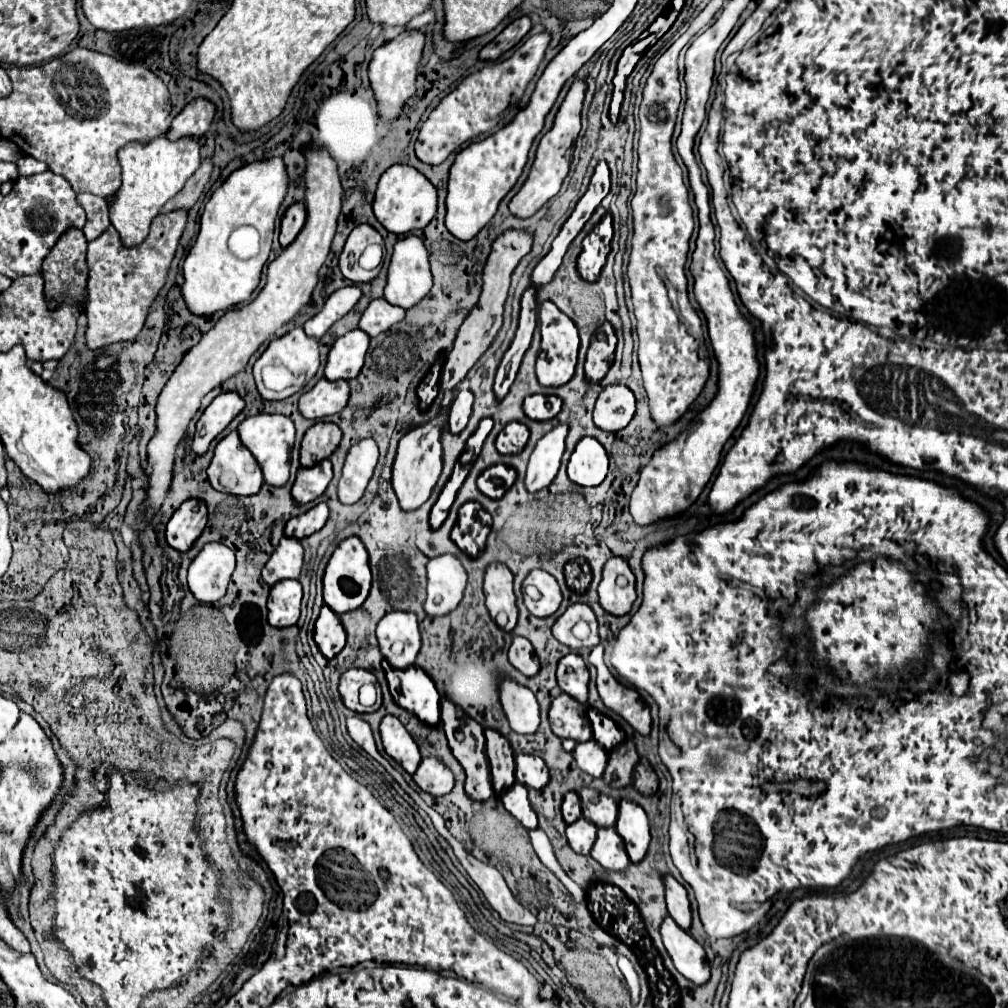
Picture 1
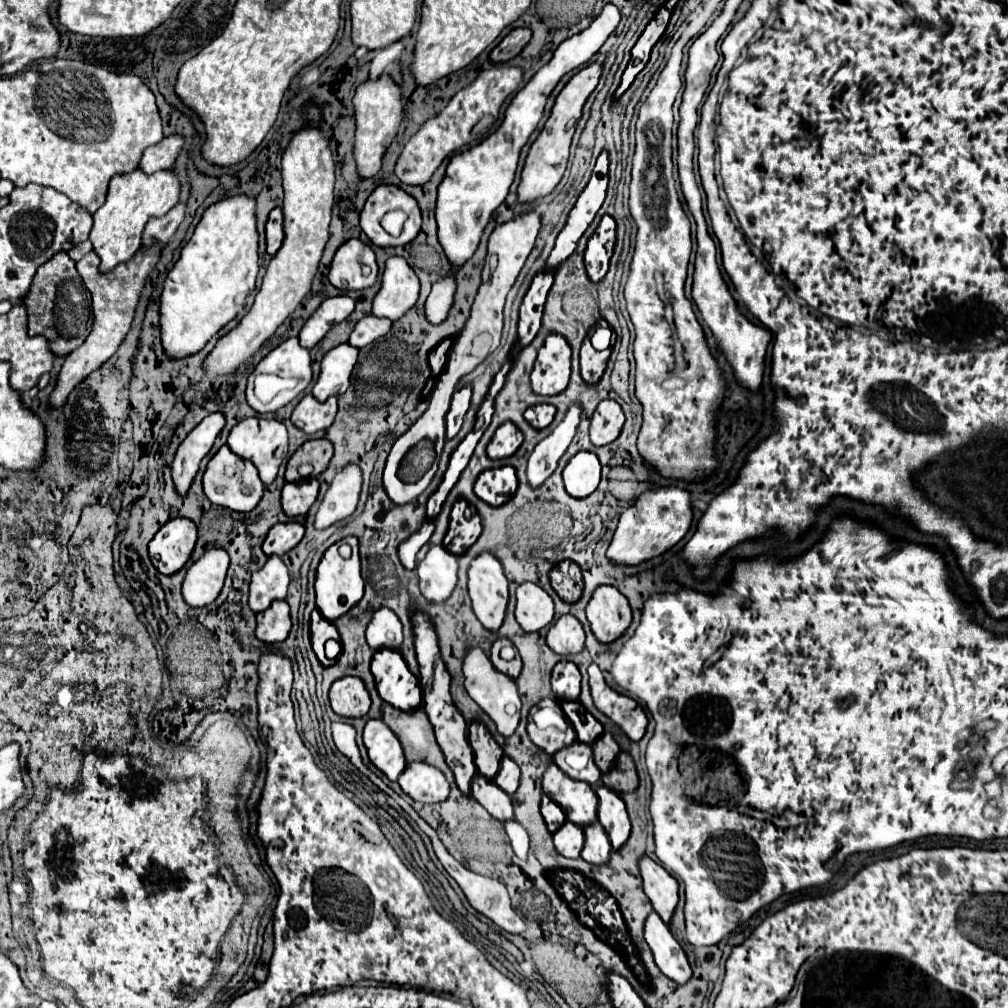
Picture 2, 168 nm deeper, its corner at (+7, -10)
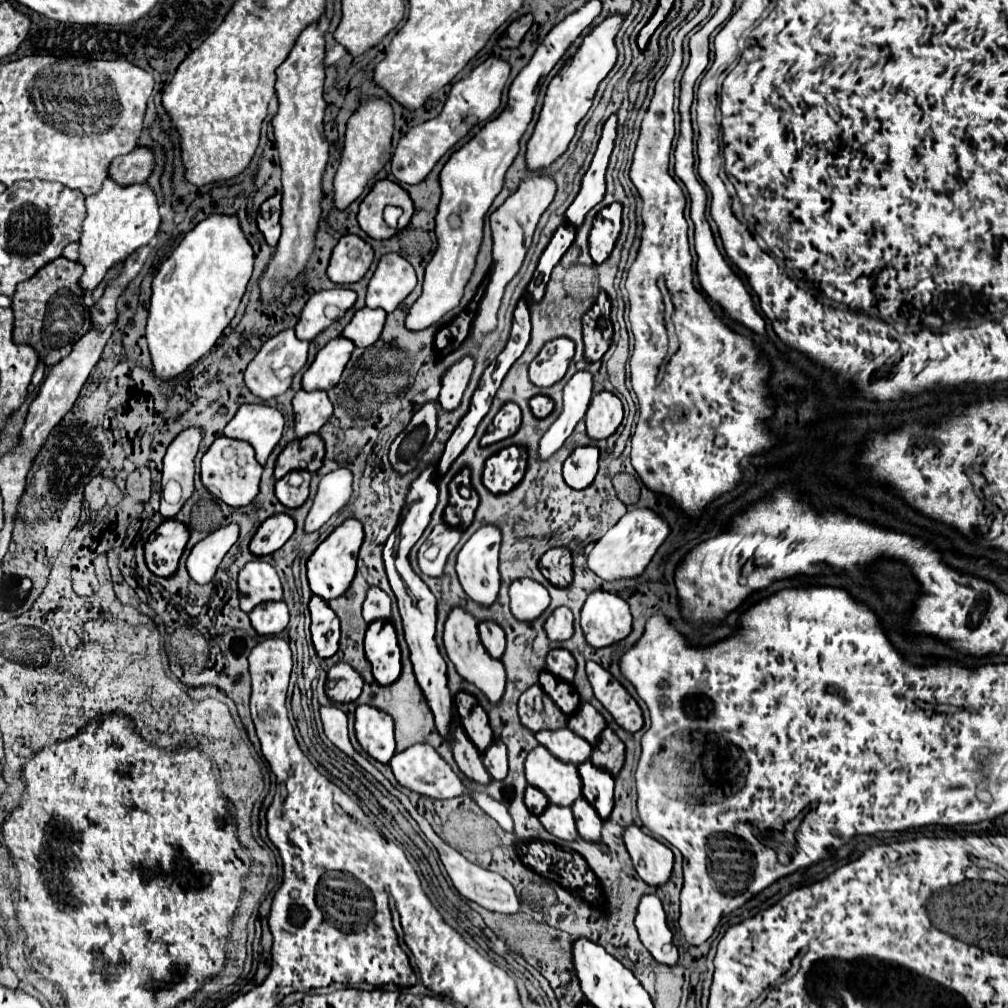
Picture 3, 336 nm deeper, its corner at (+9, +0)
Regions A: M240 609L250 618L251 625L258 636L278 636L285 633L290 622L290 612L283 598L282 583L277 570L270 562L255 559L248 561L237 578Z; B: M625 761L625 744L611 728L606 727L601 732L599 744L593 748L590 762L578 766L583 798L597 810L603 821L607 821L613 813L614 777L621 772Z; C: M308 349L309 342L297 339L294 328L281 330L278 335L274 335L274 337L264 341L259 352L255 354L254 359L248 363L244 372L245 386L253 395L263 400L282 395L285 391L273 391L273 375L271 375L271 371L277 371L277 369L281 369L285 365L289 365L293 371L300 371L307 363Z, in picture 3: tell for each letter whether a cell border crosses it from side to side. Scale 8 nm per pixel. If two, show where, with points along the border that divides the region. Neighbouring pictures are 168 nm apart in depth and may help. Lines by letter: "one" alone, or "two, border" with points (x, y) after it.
A: two, border (281, 600), (265, 600), (247, 613)
B: two, border (589, 762), (606, 770), (613, 777)
C: one

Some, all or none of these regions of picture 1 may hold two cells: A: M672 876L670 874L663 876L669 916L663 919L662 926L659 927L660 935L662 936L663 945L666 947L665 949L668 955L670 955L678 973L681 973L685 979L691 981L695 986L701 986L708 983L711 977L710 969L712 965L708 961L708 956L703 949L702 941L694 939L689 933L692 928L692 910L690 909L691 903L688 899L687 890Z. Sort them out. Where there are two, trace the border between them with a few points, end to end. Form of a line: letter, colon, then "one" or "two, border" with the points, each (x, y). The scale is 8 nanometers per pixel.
A: two, border (668, 916), (678, 925), (688, 932)

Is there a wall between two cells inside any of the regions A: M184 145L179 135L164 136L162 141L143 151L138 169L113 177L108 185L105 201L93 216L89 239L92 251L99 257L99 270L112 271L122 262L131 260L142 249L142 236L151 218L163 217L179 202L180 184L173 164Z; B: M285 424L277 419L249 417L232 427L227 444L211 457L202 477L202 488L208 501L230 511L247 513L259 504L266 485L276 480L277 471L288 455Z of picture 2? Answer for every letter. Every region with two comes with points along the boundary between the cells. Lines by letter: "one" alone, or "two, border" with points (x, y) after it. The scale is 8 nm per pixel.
A: two, border (138, 168), (146, 173), (158, 170), (172, 170)
B: two, border (226, 445), (236, 454), (247, 458), (252, 463), (265, 486)

